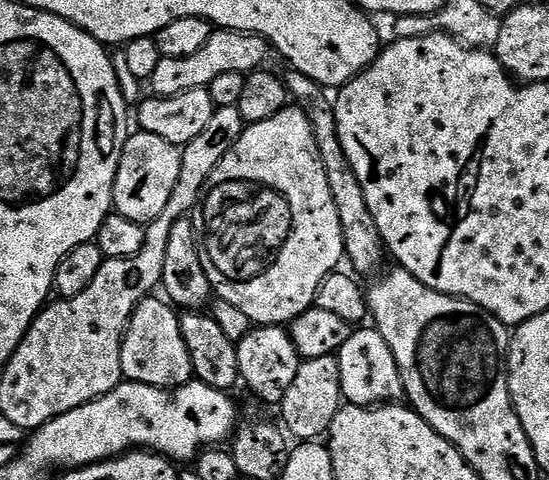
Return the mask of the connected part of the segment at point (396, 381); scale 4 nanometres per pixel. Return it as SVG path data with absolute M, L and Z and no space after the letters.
M362 329L351 330L348 341L344 341L336 356L343 400L351 407L377 407L401 400L404 395L402 378L396 365L396 357L392 357L392 349L388 349L376 329L358 330Z

